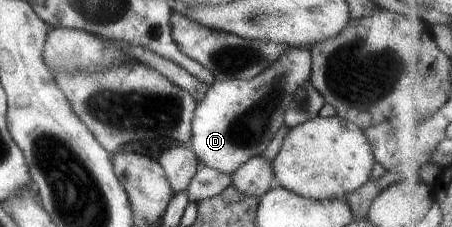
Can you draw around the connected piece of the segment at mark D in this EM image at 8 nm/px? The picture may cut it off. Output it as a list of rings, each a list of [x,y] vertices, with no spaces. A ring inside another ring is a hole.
[[[287,47],[271,67],[251,79],[211,82],[205,97],[196,103],[191,123],[193,137],[188,145],[195,151],[198,161],[215,171],[233,173],[251,157],[261,155],[283,126],[295,89],[311,79],[311,59],[309,48]]]

